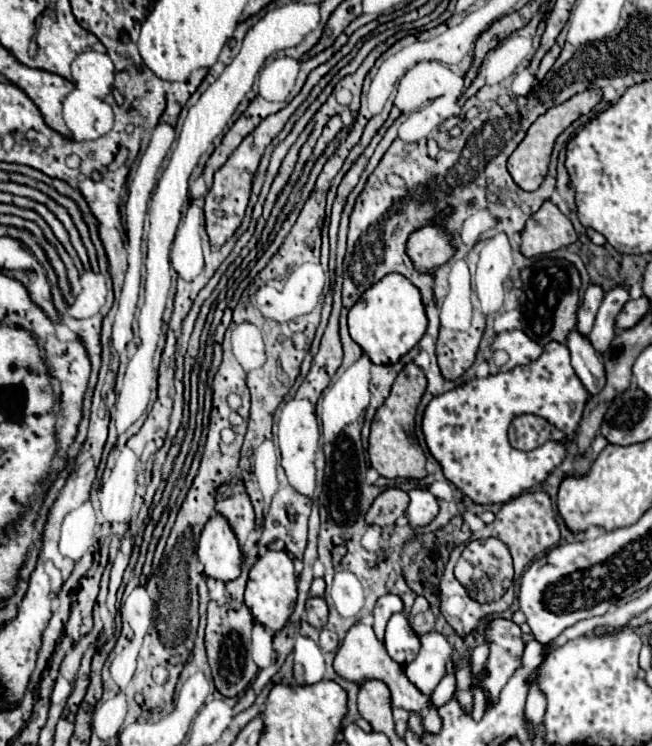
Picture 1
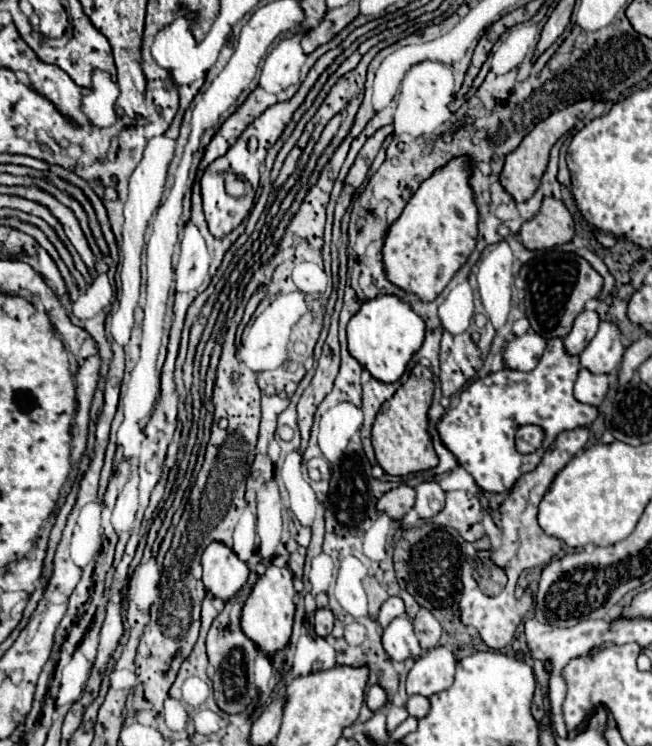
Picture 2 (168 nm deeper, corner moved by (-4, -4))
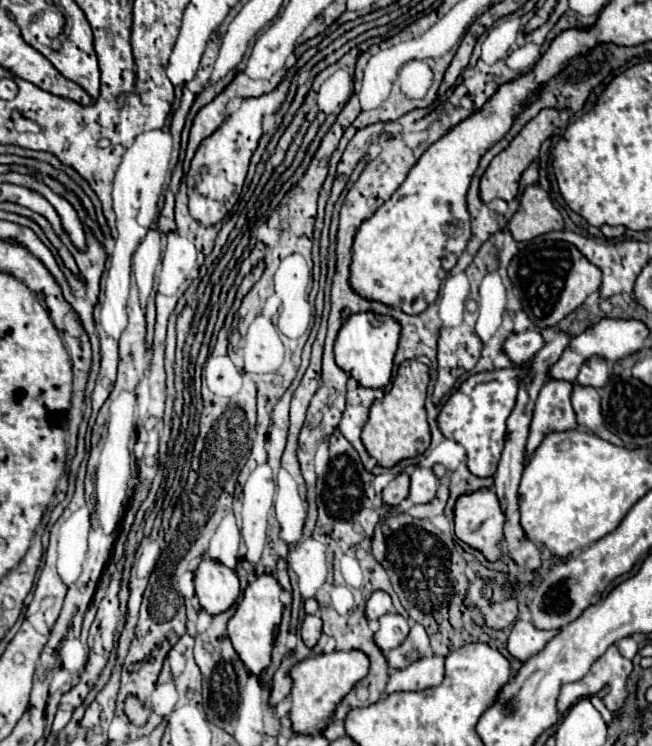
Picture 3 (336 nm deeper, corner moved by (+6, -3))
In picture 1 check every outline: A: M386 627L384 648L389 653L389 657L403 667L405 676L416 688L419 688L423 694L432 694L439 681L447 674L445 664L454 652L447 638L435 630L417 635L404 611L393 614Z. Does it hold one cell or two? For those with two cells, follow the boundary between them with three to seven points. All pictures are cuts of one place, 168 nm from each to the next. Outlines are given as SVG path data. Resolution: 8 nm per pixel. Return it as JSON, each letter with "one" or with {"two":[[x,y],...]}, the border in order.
{"A":{"two":[[420,635],[418,652],[403,668]]}}

